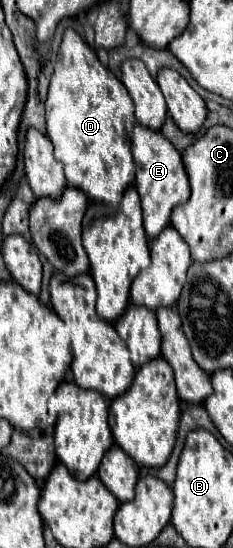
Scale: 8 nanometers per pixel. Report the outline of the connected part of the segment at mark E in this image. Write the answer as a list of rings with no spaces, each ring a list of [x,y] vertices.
[[[136,125],[132,131],[132,155],[136,161],[136,191],[142,201],[142,217],[144,217],[144,231],[150,239],[158,237],[158,233],[170,225],[170,213],[176,205],[186,203],[190,197],[188,175],[182,163],[182,155],[176,147],[154,129],[146,129]]]

